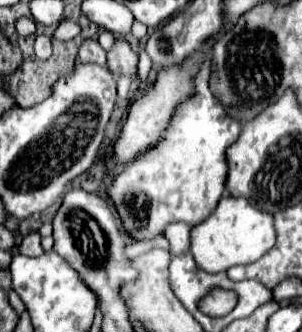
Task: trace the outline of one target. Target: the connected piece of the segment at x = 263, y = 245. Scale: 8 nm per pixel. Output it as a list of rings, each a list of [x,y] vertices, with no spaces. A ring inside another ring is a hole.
[[[221,197],[215,211],[193,227],[191,231],[191,253],[201,269],[207,273],[227,271],[239,263],[253,263],[263,257],[275,245],[275,219],[271,213],[265,213],[253,207],[245,197]]]

